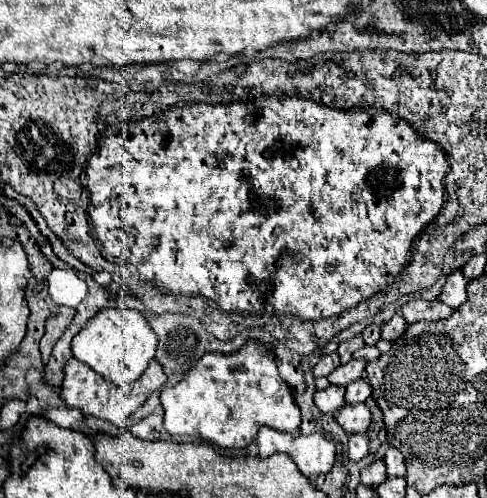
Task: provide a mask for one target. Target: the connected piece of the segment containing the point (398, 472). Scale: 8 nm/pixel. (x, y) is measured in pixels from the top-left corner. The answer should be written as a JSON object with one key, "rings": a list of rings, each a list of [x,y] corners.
{"rings":[[[395,447],[387,449],[383,461],[387,465],[387,475],[389,477],[403,477],[405,475],[405,457]]]}

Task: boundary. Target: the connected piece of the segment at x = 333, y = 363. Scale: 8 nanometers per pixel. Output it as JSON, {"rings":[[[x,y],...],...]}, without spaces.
{"rings":[[[325,355],[317,365],[315,365],[315,371],[313,375],[315,377],[327,377],[331,371],[335,371],[339,365],[339,359],[335,355]]]}

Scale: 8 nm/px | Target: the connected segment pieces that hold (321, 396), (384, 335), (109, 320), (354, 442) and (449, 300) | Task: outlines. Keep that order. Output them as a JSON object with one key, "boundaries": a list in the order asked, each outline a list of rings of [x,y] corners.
{"boundaries":[[[[329,385],[323,391],[315,393],[315,405],[323,411],[323,413],[337,413],[343,405],[345,405],[345,387],[337,387],[337,385]]],[[[393,315],[389,321],[383,323],[383,327],[381,327],[381,339],[385,339],[385,341],[395,341],[397,337],[403,335],[405,327],[407,327],[405,319],[403,319],[401,315]]],[[[101,309],[73,337],[71,349],[75,359],[89,365],[95,373],[103,375],[105,379],[125,387],[137,381],[147,369],[149,361],[155,359],[157,343],[157,335],[137,309]]],[[[365,433],[349,435],[347,453],[349,453],[349,459],[353,459],[353,461],[359,461],[359,459],[367,457],[369,455],[369,437]]],[[[457,269],[453,273],[447,275],[447,283],[443,285],[443,291],[439,295],[439,299],[443,303],[447,303],[449,307],[457,309],[459,305],[463,305],[467,301],[467,293],[465,293],[465,287],[467,287],[467,279],[463,277],[463,273]]]]}

